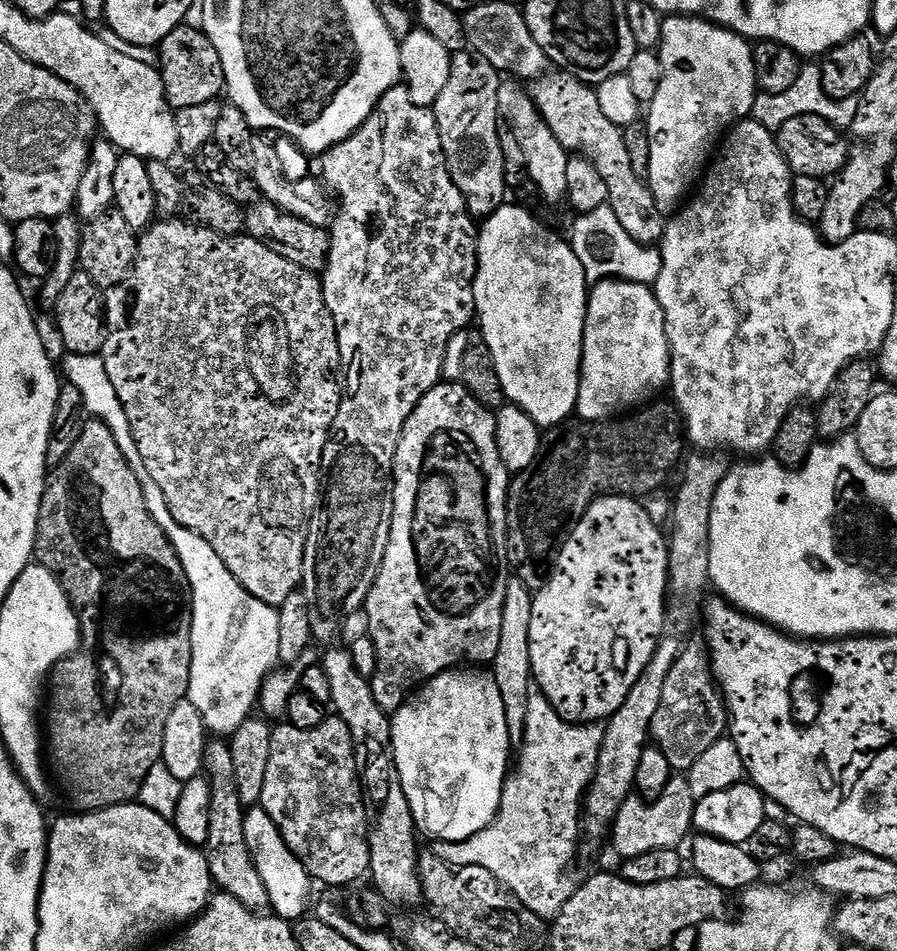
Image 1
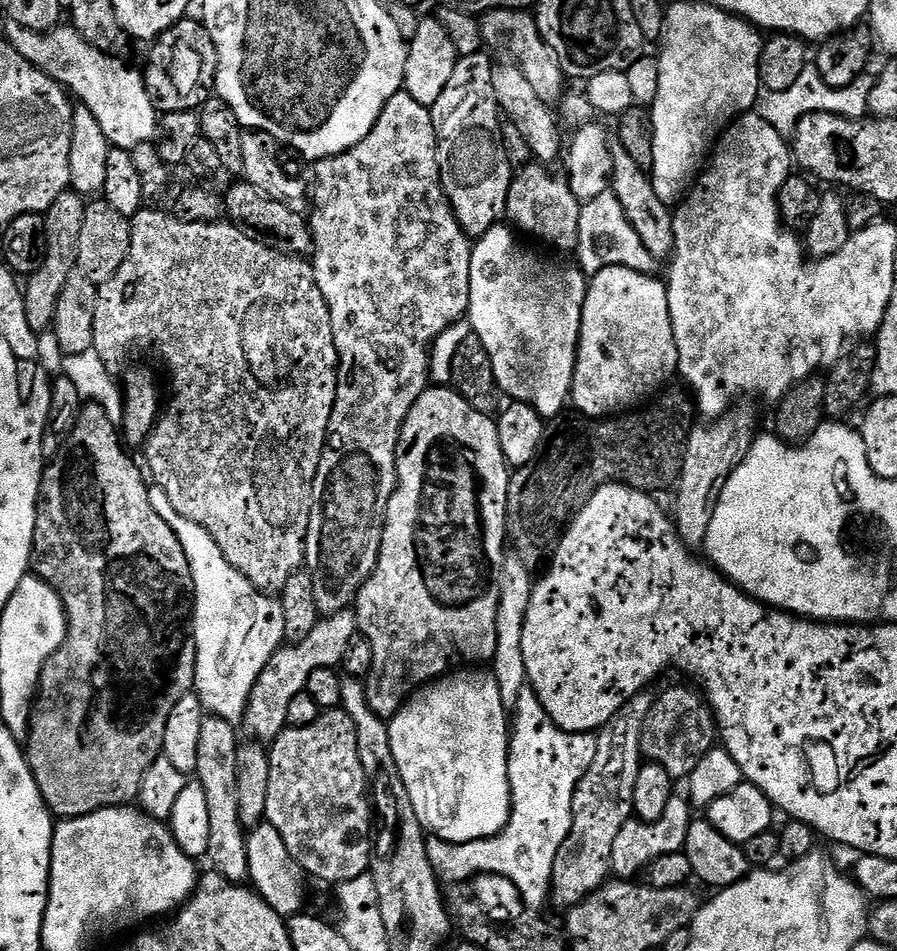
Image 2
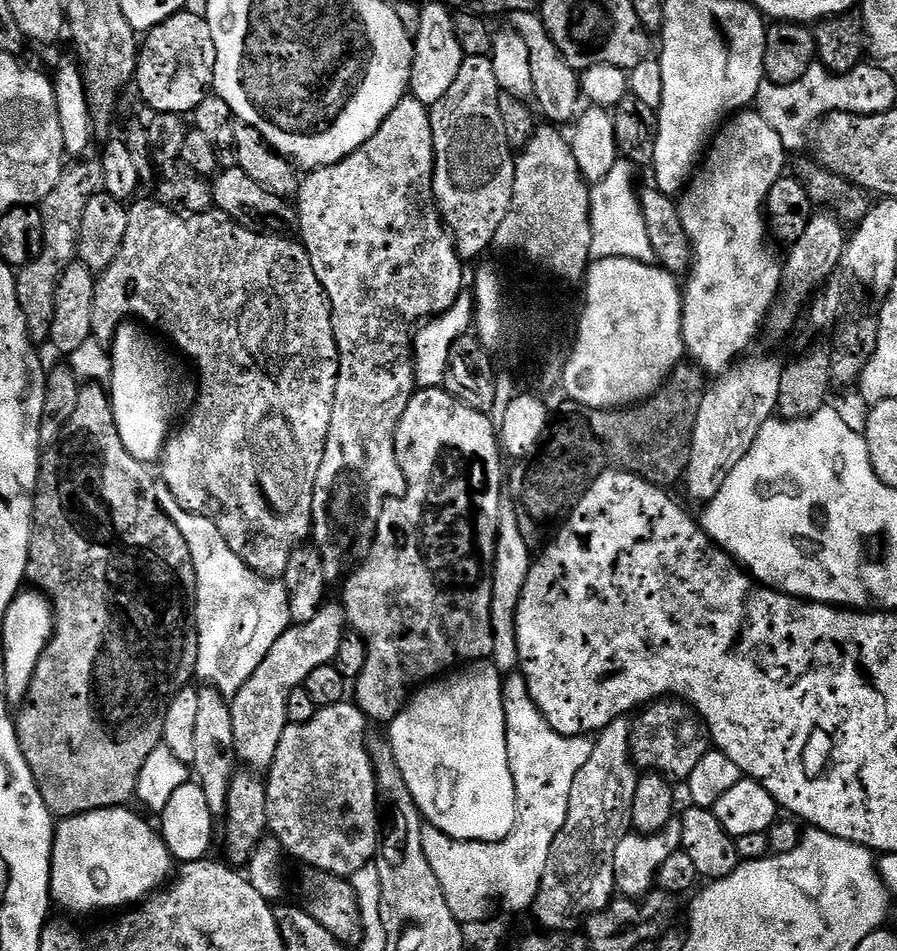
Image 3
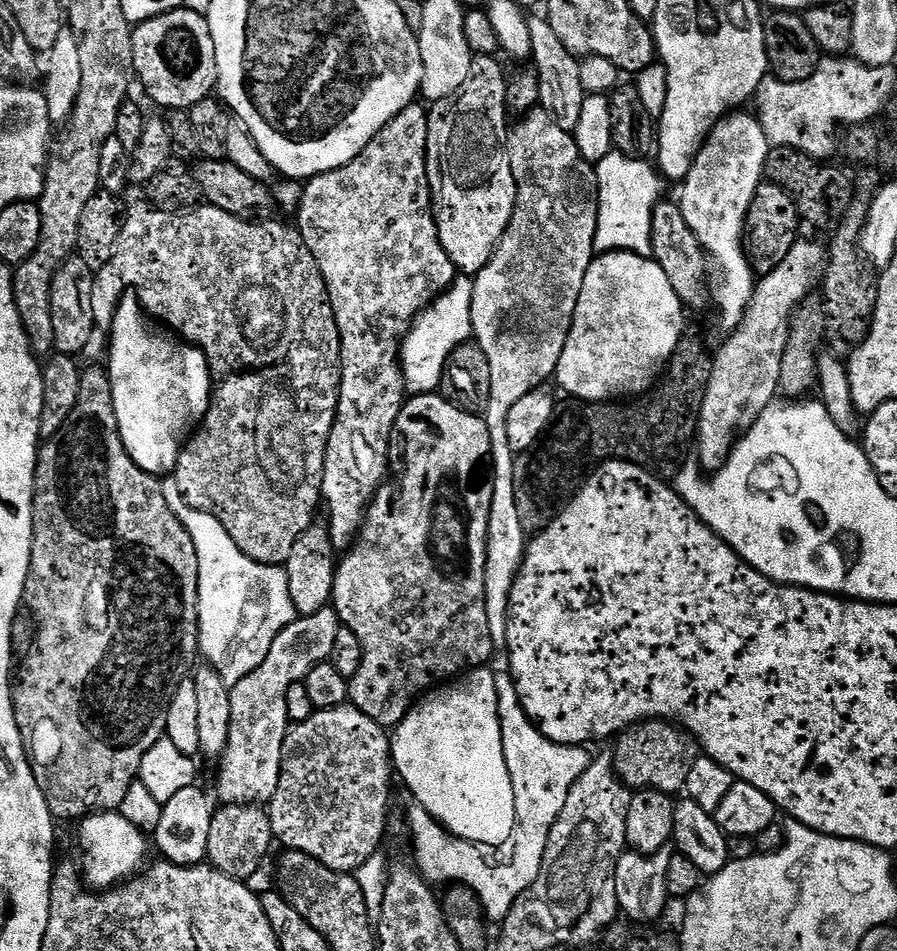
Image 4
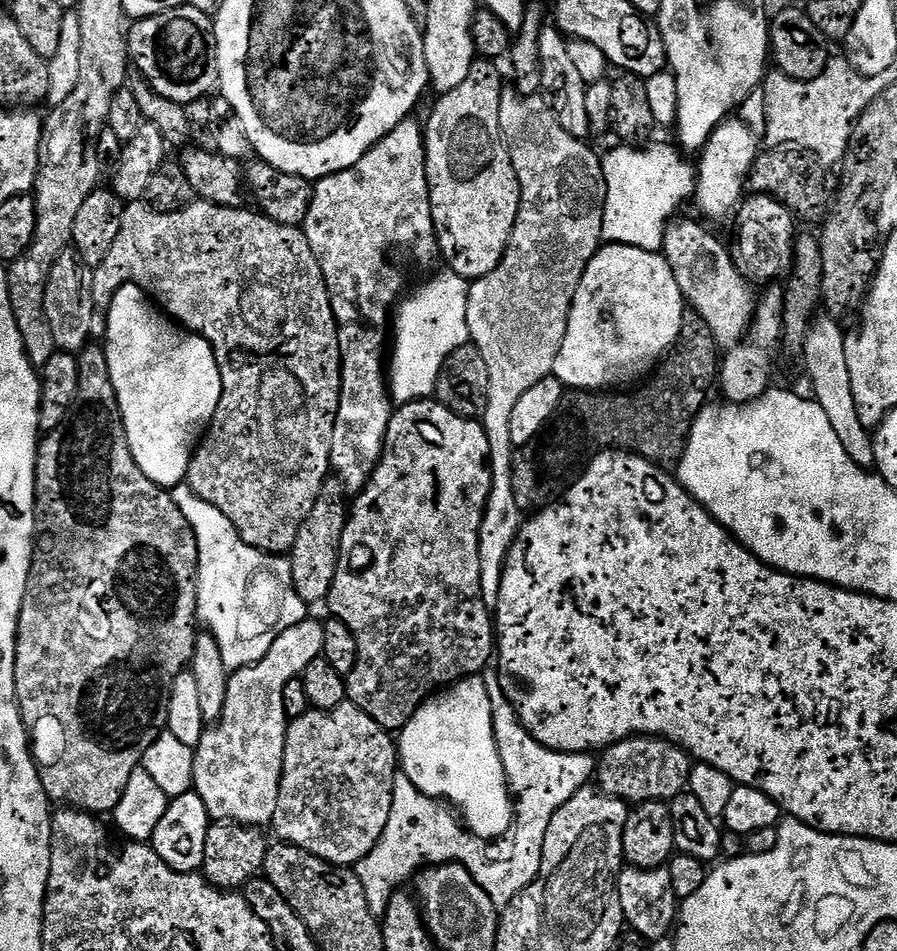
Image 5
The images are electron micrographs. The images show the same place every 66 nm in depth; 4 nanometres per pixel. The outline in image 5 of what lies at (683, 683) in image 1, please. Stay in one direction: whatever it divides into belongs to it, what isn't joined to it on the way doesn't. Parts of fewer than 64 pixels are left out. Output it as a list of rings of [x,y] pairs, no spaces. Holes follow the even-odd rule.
[[[633,736],[619,740],[599,753],[594,773],[595,783],[608,796],[623,800],[629,806],[651,800],[673,800],[688,787],[688,775],[693,759],[684,749],[654,736]]]

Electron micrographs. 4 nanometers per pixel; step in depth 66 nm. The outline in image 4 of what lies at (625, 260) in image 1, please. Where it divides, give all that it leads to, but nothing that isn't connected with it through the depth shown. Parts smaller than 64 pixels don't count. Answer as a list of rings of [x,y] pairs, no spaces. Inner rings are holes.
[[[618,151],[609,152],[606,158],[602,158],[595,165],[596,177],[598,178],[598,230],[596,231],[596,251],[603,254],[605,252],[633,252],[639,256],[651,257],[652,254],[652,215],[656,209],[657,204],[661,203],[662,196],[660,196],[660,182],[662,183],[662,176],[655,167],[653,169],[648,165],[649,161],[644,158],[637,158],[634,156],[624,156]]]

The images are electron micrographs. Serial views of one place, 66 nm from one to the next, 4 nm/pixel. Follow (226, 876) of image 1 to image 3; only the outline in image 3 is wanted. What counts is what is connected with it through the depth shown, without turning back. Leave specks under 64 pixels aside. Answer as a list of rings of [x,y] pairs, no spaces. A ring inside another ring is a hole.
[[[201,687],[198,691],[198,714],[194,725],[194,762],[190,765],[195,783],[202,786],[206,794],[206,803],[210,806],[213,817],[223,817],[230,794],[232,775],[238,771],[238,757],[234,746],[234,718],[229,697],[223,696],[216,688]]]

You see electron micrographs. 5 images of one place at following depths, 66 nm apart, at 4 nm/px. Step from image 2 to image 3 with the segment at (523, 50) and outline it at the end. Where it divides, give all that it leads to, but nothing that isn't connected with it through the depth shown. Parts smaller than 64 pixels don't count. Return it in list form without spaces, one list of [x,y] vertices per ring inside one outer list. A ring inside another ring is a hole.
[[[513,12],[511,13],[511,31],[526,42],[526,50],[530,50],[530,66],[532,67],[532,77],[534,78],[534,100],[540,103],[540,108],[544,111],[545,121],[556,126],[564,126],[567,122],[575,121],[578,109],[581,107],[581,90],[577,69],[567,64],[550,34],[546,30],[544,20],[536,12]],[[580,104],[580,105],[579,105]],[[577,107],[577,108],[576,108]],[[553,120],[553,121],[552,121]]]

